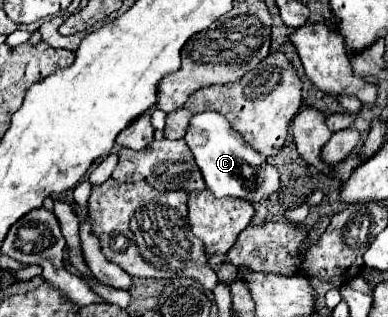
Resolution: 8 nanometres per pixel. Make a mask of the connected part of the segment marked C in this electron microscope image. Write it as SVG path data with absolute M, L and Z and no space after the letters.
M204 111L196 113L190 119L190 127L184 135L196 165L202 171L202 177L214 197L240 197L250 203L258 203L260 199L268 197L270 193L278 191L280 175L278 171L266 163L266 159L256 153L238 131L232 129L228 119L218 111Z

